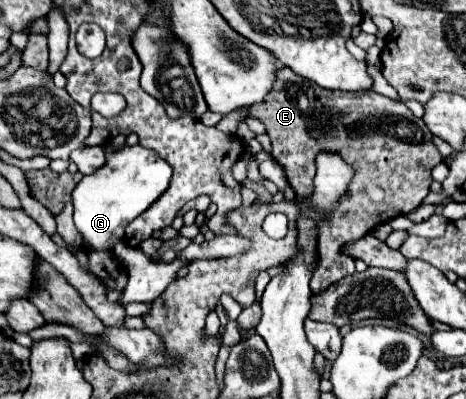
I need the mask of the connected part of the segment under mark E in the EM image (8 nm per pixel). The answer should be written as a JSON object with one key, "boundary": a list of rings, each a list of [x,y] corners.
{"boundary":[[[285,66],[277,70],[277,82],[269,98],[265,98],[263,104],[249,106],[247,116],[265,124],[273,144],[273,158],[285,166],[289,184],[299,198],[313,192],[317,152],[339,152],[355,166],[355,178],[349,184],[345,198],[341,198],[339,208],[331,214],[331,222],[321,224],[317,248],[319,262],[311,282],[313,292],[323,292],[355,272],[353,258],[341,260],[339,248],[345,244],[345,238],[361,238],[383,222],[417,208],[429,194],[433,182],[431,168],[443,160],[425,122],[413,116],[413,112],[399,100],[391,100],[375,90],[325,90]]]}

